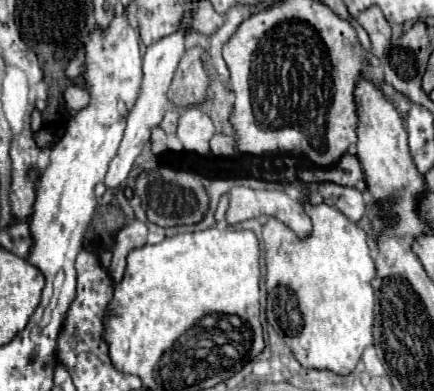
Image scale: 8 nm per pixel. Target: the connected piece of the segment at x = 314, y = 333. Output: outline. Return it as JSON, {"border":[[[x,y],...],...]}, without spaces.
{"border":[[[302,195],[304,209],[312,219],[312,231],[306,237],[298,237],[282,221],[270,217],[264,223],[264,251],[266,251],[266,289],[268,289],[268,323],[278,331],[294,357],[302,367],[328,369],[338,375],[350,373],[366,347],[372,345],[374,323],[374,289],[370,281],[376,275],[374,261],[368,249],[368,237],[364,229],[354,225],[336,207],[318,203],[312,205],[308,195]]]}

